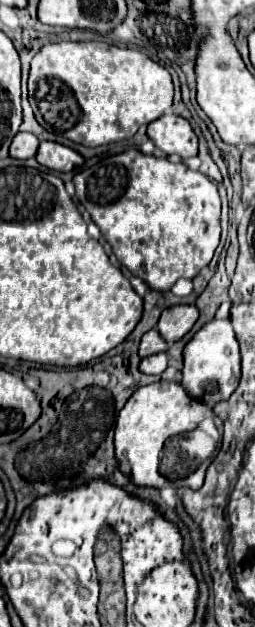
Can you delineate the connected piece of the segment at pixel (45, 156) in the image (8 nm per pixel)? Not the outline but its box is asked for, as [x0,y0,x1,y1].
[36,141,84,171]

